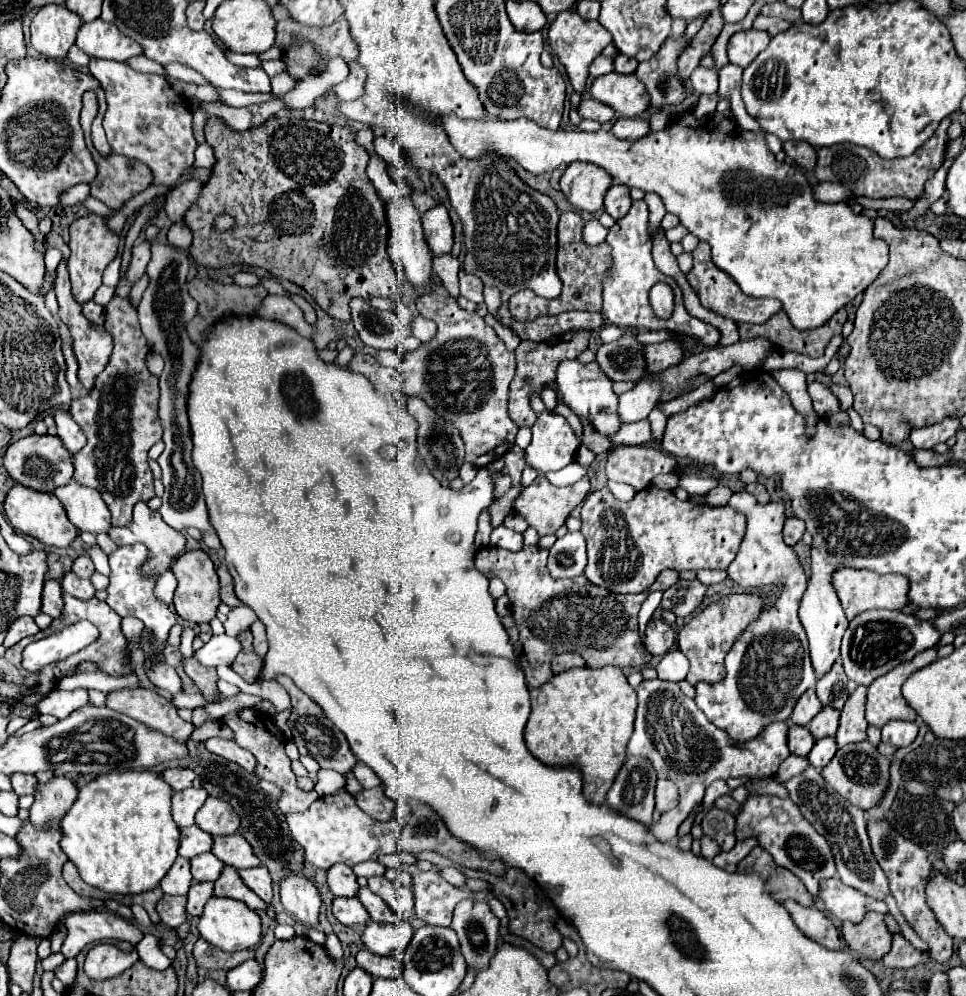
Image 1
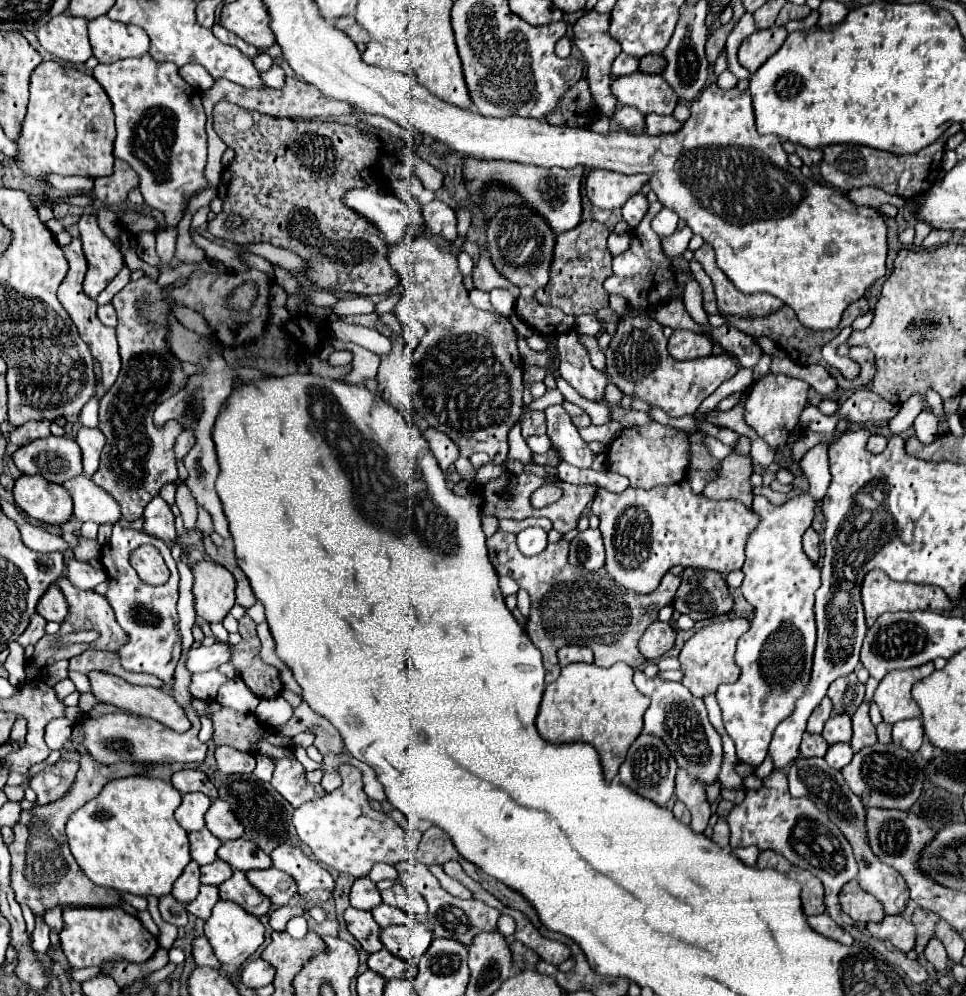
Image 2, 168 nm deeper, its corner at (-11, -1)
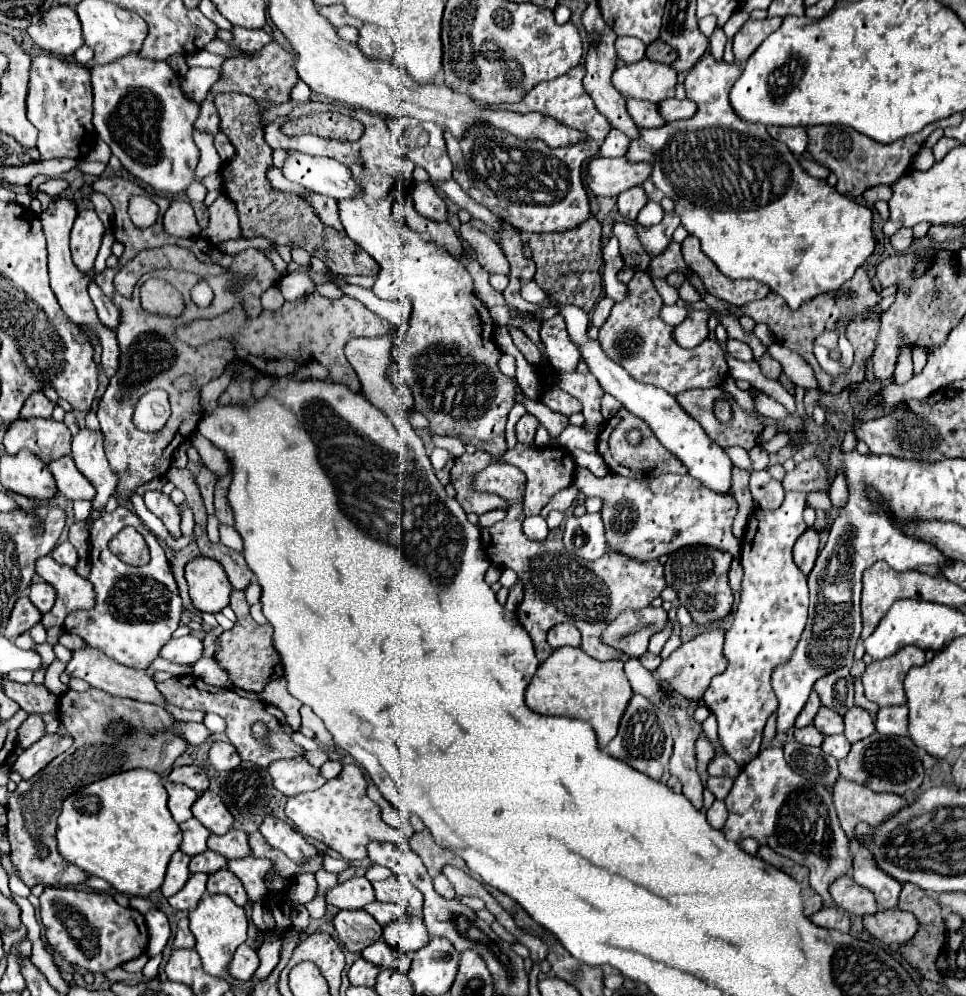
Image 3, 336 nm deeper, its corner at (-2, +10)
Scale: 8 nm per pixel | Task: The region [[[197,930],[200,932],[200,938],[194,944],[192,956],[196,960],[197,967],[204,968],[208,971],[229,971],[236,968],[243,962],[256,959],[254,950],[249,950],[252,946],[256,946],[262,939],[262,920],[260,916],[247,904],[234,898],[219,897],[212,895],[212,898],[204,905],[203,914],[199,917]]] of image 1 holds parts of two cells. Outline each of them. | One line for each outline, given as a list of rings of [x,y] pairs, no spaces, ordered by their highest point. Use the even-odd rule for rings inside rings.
[[[219,897],[212,898],[204,905],[203,914],[199,917],[197,930],[200,936],[219,950],[225,952],[237,952],[247,950],[256,946],[262,939],[262,920],[260,916],[247,904],[234,898]]]
[[[203,937],[198,938],[194,944],[192,956],[196,960],[197,967],[208,971],[229,971],[243,962],[256,959],[254,950],[237,950],[237,952],[225,952],[208,944]]]

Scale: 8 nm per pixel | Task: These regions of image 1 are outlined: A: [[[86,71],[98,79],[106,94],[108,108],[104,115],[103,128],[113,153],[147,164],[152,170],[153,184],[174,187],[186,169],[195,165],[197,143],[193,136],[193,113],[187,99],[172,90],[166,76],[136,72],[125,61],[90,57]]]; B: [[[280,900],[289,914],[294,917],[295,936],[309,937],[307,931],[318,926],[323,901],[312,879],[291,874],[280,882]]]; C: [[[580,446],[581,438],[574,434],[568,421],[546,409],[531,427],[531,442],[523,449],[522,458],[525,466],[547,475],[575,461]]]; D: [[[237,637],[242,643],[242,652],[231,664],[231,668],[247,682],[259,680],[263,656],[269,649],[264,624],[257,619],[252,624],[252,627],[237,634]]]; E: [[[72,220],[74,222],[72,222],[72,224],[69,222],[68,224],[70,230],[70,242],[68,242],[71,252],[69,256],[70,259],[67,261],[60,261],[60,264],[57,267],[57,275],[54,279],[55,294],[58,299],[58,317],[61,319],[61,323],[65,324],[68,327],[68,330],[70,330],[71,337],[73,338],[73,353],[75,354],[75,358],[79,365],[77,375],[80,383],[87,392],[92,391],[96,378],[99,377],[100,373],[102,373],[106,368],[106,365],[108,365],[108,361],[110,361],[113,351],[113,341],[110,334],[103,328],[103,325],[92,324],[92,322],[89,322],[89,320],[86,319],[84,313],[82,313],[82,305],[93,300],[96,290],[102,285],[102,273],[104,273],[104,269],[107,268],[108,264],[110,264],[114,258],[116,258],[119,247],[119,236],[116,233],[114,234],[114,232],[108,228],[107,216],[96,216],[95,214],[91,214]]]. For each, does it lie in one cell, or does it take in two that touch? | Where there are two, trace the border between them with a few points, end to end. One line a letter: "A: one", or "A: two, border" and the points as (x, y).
A: one
B: one
C: one
D: two, border (249, 629), (252, 635), (253, 649), (262, 657)
E: two, border (67, 261), (66, 269), (70, 282), (70, 291), (72, 296), (81, 305)

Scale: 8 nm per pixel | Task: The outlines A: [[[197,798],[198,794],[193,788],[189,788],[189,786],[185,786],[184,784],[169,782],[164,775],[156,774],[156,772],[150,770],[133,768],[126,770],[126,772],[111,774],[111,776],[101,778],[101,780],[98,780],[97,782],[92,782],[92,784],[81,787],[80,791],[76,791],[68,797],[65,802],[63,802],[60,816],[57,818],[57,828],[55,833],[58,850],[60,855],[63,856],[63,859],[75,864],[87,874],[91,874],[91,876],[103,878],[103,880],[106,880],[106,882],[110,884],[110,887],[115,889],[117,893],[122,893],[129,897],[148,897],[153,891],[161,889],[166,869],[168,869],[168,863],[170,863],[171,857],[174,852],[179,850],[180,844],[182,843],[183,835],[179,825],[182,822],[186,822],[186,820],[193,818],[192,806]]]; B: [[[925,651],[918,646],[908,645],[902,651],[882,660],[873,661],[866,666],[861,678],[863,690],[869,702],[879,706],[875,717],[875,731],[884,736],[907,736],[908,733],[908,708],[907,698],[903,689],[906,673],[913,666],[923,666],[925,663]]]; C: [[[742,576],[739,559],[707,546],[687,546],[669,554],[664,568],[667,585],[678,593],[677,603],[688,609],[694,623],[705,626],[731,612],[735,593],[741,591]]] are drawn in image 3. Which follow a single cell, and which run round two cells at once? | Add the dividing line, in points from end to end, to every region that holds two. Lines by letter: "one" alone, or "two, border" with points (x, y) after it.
A: two, border (165, 778), (163, 786), (167, 794), (166, 806), (171, 817), (178, 825)
B: two, border (906, 705), (889, 705), (879, 708)
C: two, border (733, 559), (729, 565), (727, 578), (728, 585), (735, 592)

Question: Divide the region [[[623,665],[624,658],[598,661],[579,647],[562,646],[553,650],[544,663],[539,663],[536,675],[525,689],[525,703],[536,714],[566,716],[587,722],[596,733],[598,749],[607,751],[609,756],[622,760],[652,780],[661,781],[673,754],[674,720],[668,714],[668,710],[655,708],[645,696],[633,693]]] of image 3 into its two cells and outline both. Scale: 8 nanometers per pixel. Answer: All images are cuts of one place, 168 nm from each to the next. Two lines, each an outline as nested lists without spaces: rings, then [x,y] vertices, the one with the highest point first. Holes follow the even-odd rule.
[[[579,647],[553,650],[525,689],[526,706],[536,714],[566,716],[587,722],[596,733],[598,749],[605,749],[615,736],[630,703],[633,690],[623,670],[624,658],[598,661]]]
[[[633,693],[626,712],[623,712],[617,733],[604,750],[637,772],[661,781],[673,754],[674,734],[675,724],[668,710],[655,708],[645,696]]]

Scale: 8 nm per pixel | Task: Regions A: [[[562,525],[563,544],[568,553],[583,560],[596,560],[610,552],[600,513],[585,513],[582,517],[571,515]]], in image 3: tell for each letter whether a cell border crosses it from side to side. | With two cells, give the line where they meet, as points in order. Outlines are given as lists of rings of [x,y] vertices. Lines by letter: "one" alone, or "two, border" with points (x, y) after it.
A: one

